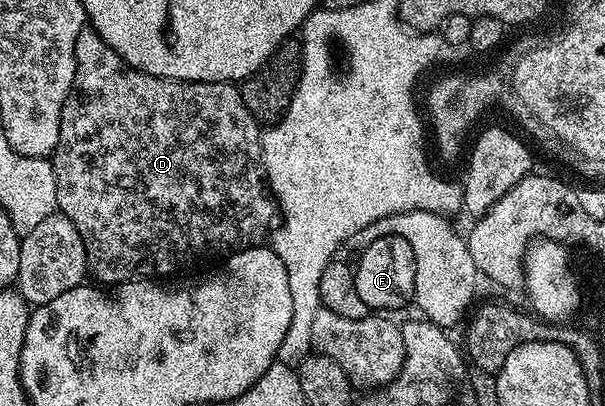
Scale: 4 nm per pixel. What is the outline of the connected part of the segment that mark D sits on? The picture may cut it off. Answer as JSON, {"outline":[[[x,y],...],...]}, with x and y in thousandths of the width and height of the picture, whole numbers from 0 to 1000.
{"outline":[[[142,67],[129,76],[129,106],[122,106],[122,145],[126,148],[126,172],[122,175],[122,204],[112,227],[109,254],[102,264],[102,293],[99,296],[99,330],[93,355],[89,379],[89,414],[93,421],[93,500],[98,522],[104,525],[122,559],[129,559],[129,579],[136,579],[136,599],[142,608],[142,638],[145,640],[147,675],[155,685],[160,682],[164,700],[172,707],[190,707],[203,702],[207,692],[223,692],[226,687],[278,687],[283,672],[298,672],[302,663],[324,663],[329,653],[344,653],[349,643],[355,648],[369,645],[372,638],[383,633],[390,623],[398,623],[402,613],[420,613],[421,601],[430,594],[436,574],[443,574],[443,544],[450,544],[450,505],[443,505],[443,466],[436,466],[436,426],[430,426],[430,384],[420,372],[423,350],[423,308],[425,298],[420,283],[400,254],[400,234],[395,217],[382,200],[289,200],[273,190],[256,190],[241,185],[221,165],[215,165],[208,153],[182,118],[170,96],[159,84],[159,74]]]}

